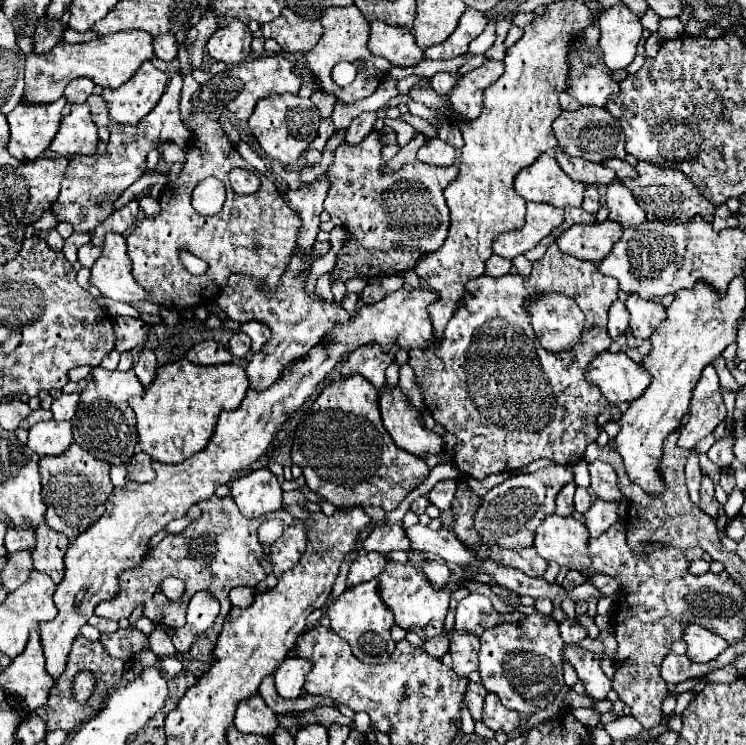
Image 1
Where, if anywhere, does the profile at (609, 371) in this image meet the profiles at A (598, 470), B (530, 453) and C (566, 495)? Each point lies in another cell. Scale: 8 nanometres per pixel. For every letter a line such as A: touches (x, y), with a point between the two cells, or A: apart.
A: apart
B: touches (594, 384)
C: apart

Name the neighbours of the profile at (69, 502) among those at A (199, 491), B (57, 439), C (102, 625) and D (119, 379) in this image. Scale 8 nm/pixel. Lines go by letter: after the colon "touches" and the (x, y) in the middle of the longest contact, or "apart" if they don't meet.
A: touches (98, 518)
B: touches (58, 454)
C: apart
D: touches (91, 453)

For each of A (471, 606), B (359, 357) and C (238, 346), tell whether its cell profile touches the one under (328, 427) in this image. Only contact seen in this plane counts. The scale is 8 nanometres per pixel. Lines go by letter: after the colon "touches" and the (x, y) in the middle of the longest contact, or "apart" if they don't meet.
A: apart
B: touches (363, 378)
C: apart

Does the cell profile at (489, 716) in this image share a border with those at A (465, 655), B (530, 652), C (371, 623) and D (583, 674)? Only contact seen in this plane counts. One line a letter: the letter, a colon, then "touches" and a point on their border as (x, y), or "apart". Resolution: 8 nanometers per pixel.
A: apart
B: touches (505, 706)
C: apart
D: apart

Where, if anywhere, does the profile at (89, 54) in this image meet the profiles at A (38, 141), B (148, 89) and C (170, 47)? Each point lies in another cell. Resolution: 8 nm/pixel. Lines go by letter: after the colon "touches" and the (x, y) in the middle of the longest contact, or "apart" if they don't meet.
A: touches (41, 103)
B: touches (128, 78)
C: touches (153, 48)

